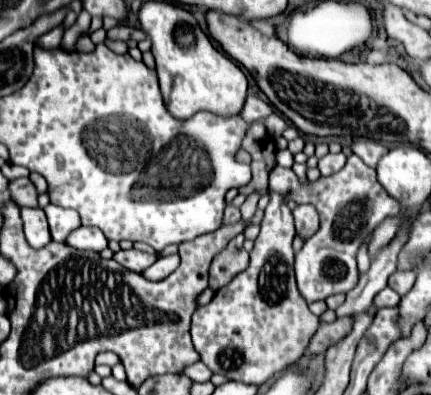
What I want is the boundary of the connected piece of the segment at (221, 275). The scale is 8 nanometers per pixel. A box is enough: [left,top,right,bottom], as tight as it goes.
[208,234,248,292]

